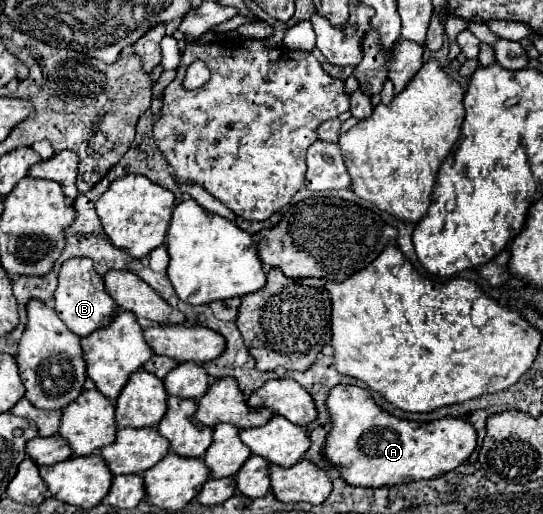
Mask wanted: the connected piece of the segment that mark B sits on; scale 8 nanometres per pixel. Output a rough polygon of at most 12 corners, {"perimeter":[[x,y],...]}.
{"perimeter":[[88,258],[62,264],[54,310],[80,338],[118,312]]}

